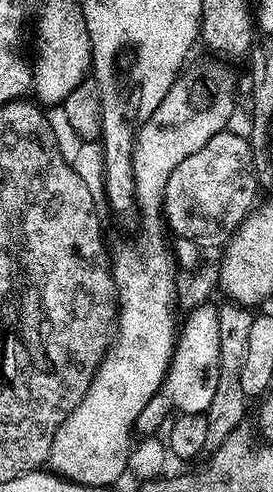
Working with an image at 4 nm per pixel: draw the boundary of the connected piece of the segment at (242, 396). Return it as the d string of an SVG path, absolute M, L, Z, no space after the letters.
M230 301L219 307L217 325L221 332L221 365L217 377L217 390L213 392L211 408L206 411L209 419L209 437L205 437L208 452L216 449L229 437L229 433L240 430L243 414L247 411L249 397L245 389L241 389L241 364L245 362L245 352L249 349L249 329L253 325L255 315L248 308Z

